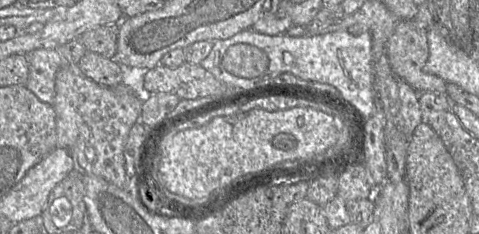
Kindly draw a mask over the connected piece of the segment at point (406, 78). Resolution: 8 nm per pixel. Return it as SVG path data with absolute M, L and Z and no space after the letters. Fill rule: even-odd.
M414 19L399 20L387 41L387 56L394 74L419 93L446 93L447 83L424 72L429 57L428 29Z

